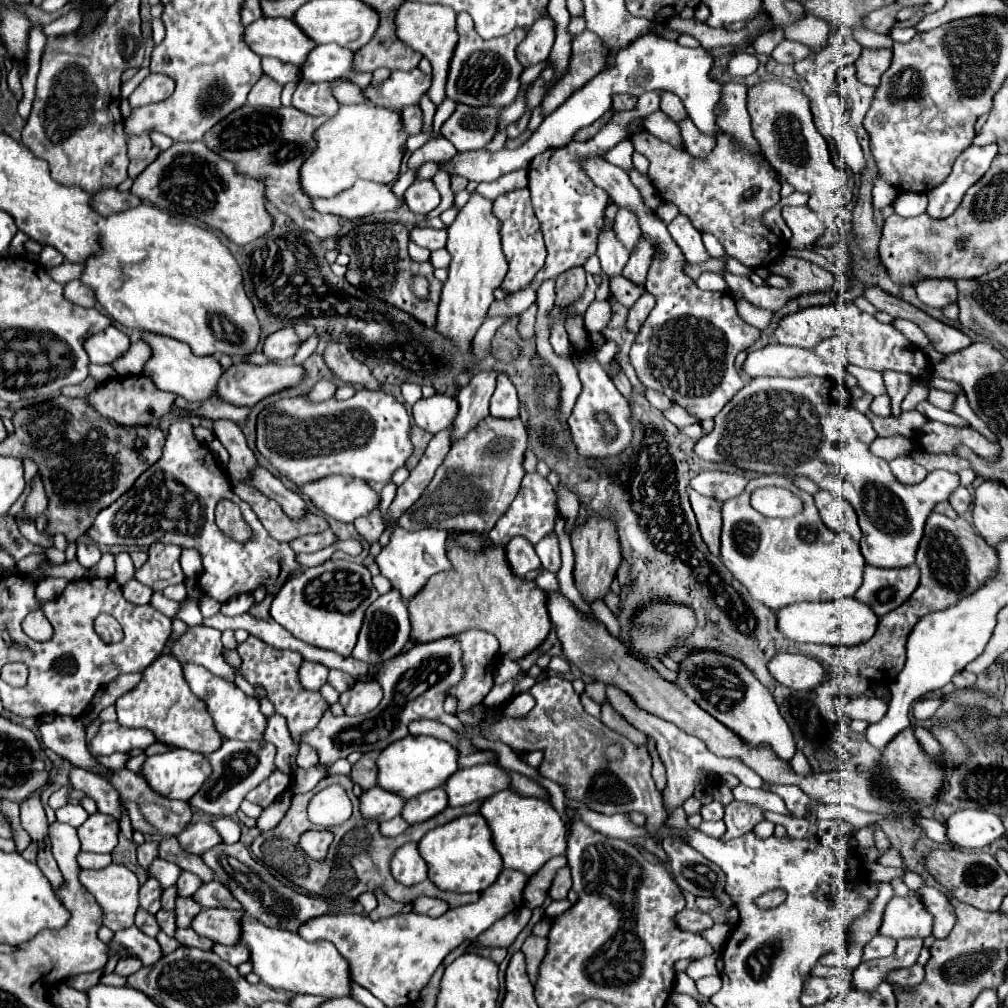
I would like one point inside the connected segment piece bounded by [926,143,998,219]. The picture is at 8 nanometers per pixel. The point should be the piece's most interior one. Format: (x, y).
(974, 162)

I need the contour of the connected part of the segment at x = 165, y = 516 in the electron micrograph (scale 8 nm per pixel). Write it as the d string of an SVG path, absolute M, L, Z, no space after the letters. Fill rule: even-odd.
M176 419L170 425L160 461L120 501L98 513L88 537L98 545L150 547L152 543L170 543L182 549L196 549L204 565L198 581L200 591L220 603L240 593L254 593L258 587L266 587L266 595L276 595L290 577L304 569L290 545L272 539L252 507L232 493L226 471L214 453L194 437L194 427L184 419ZM222 497L242 507L242 515L254 531L252 541L240 545L220 533L214 523L214 507Z

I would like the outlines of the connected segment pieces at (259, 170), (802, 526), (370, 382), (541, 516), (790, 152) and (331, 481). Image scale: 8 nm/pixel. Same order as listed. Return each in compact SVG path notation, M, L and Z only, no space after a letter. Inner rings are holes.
M244 105L232 111L228 117L218 121L206 135L204 143L210 151L216 151L226 161L234 163L236 173L258 179L266 185L266 201L272 203L278 211L286 213L298 227L312 231L320 239L332 239L340 235L340 223L336 215L312 213L310 197L300 191L298 169L308 153L316 147L312 133L326 121L326 117L308 117L294 107L264 109Z
M760 475L748 483L742 495L724 501L722 507L722 553L720 559L728 571L748 589L748 593L770 607L772 611L792 603L828 603L852 597L862 585L864 557L858 543L848 533L834 533L828 529L814 505L814 497L798 489L792 479L784 475ZM778 485L790 489L794 495L806 495L804 511L792 519L768 519L750 505L750 495L756 487Z
M328 343L326 353L324 353L324 361L330 369L334 369L334 375L346 383L362 385L370 391L382 389L382 383L372 377L368 367L360 365L360 361L356 361L352 357L352 353L348 353L348 349L344 349L344 345L340 345L340 343Z
M526 473L520 493L516 495L508 511L498 519L498 523L488 533L488 537L494 545L506 545L512 537L522 535L532 545L536 545L544 535L554 531L554 519L556 519L556 495L554 495L552 485L546 479L542 479L538 473Z
M762 81L748 89L748 113L754 137L760 141L766 161L794 185L796 191L834 191L846 183L846 175L832 163L828 145L812 123L810 101L806 95L780 81Z
M326 475L318 481L310 481L300 487L320 511L342 523L352 523L356 517L370 513L378 507L378 493L368 483L346 475Z

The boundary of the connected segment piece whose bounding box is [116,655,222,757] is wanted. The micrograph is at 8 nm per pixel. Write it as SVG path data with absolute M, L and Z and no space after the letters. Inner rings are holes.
M172 655L159 656L148 669L144 669L144 679L132 691L116 701L118 723L126 727L150 729L156 741L168 747L180 747L196 751L200 755L210 755L220 749L222 735L216 731L212 715L206 703L196 697L184 678L181 663ZM140 685L144 691L140 691Z

